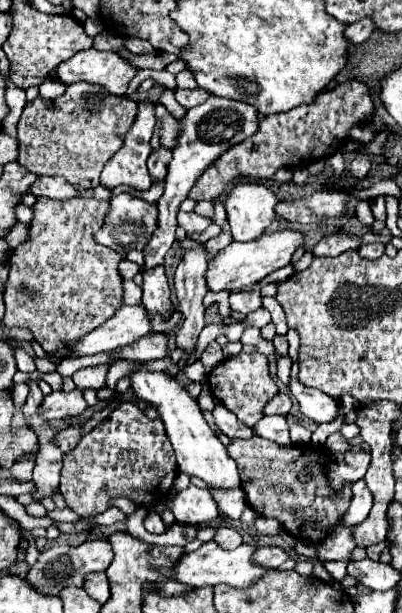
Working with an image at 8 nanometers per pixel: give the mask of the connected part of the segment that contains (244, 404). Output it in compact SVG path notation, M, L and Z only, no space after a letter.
M238 353L224 359L206 375L206 383L212 397L226 405L242 423L250 427L260 421L260 417L264 417L264 405L278 393L278 387L268 371L268 359L260 353Z

